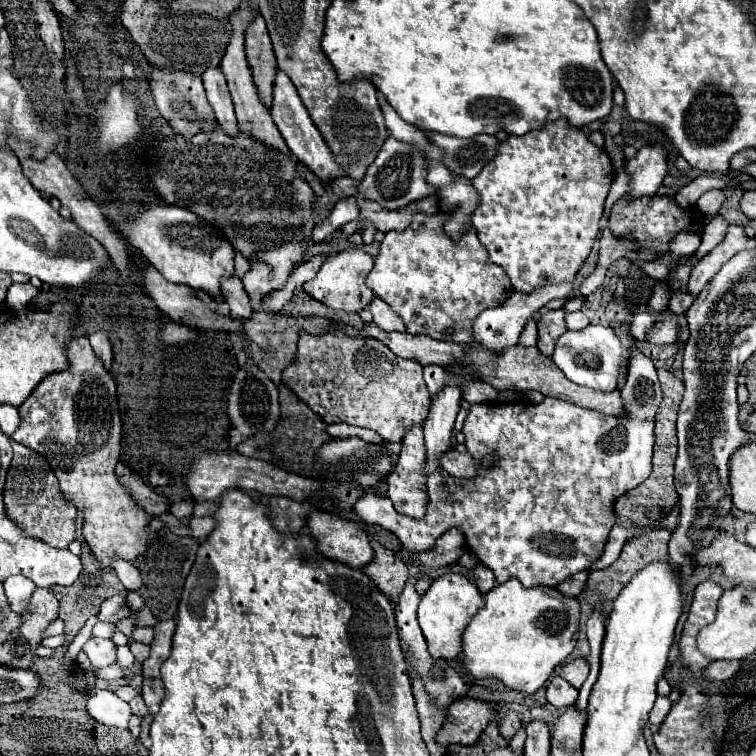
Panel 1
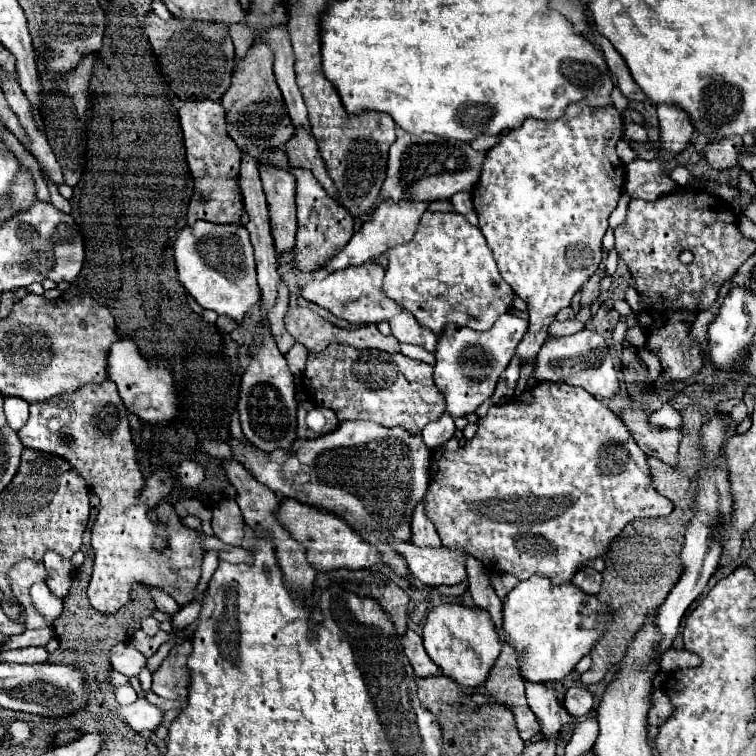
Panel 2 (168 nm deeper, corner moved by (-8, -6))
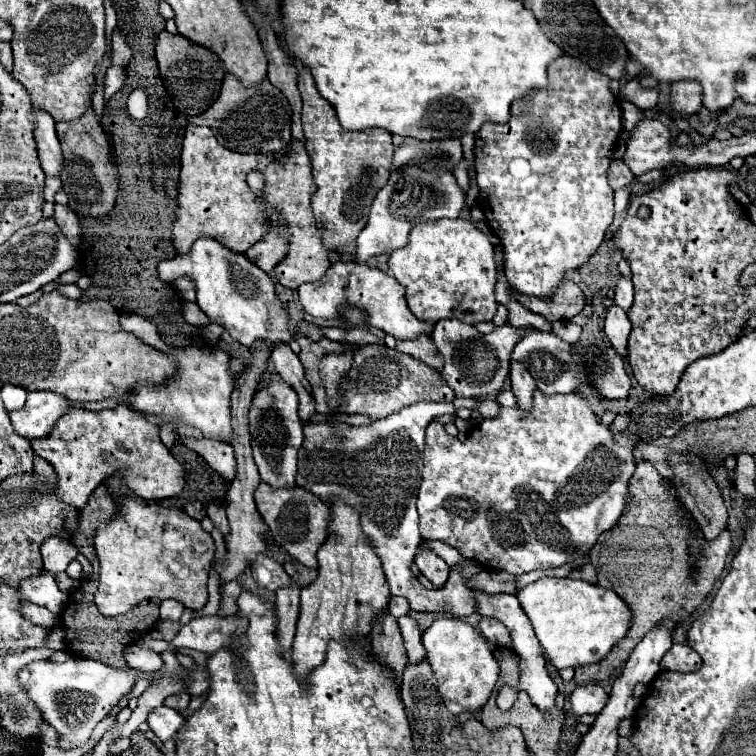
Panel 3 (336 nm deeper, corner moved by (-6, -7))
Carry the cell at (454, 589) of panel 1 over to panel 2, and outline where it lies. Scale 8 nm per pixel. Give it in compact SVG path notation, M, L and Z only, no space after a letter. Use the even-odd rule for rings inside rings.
M440 604L428 612L422 638L428 656L442 670L442 674L456 680L464 688L476 688L486 682L502 648L498 630L494 628L488 612L460 604Z

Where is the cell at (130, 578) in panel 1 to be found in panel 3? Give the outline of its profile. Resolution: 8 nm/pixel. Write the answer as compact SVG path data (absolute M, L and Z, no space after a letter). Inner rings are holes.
M164 599L160 603L160 617L162 619L170 619L170 621L178 621L180 615L184 611L184 605L180 605L180 601L176 599Z

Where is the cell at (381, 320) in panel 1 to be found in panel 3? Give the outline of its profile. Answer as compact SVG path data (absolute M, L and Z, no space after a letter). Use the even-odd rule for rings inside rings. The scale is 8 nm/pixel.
M426 333L420 335L418 339L398 339L396 341L396 349L402 351L402 353L408 353L408 355L420 359L420 361L424 361L426 365L430 365L430 367L434 367L438 371L444 365L442 357L440 357L440 353L436 349L436 345L432 343L430 335L426 335Z

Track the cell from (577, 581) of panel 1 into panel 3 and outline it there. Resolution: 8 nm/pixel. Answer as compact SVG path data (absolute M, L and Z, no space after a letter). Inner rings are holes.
M586 563L584 567L572 571L570 577L572 577L572 579L582 579L582 581L588 581L588 583L596 585L596 569L594 569L592 563Z

